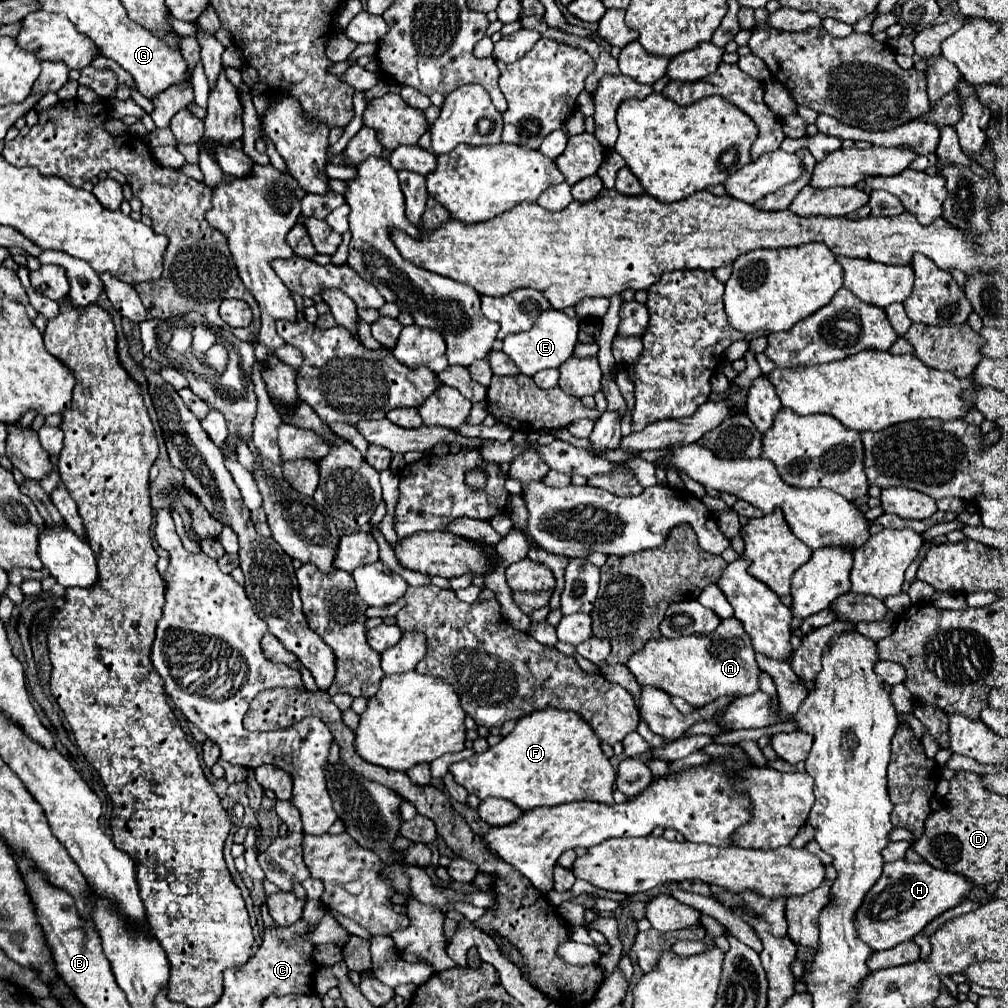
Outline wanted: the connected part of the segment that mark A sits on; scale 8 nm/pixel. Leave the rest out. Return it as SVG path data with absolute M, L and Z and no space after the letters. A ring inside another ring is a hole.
M735 618L721 620L711 634L693 634L681 638L655 638L649 640L627 662L627 670L641 686L653 686L669 696L681 696L687 704L699 708L713 702L719 696L743 696L759 690L759 666L755 662L755 650L749 634Z

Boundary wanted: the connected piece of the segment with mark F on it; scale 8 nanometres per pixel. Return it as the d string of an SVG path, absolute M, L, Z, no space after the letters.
M543 708L519 718L513 732L501 738L499 744L489 746L487 752L451 764L449 772L453 772L455 782L469 794L477 794L481 800L491 796L505 798L521 810L557 806L575 800L615 804L615 770L603 754L595 732L571 710Z

